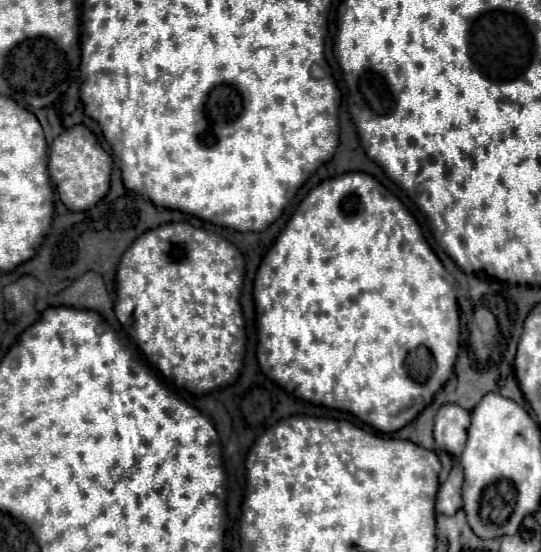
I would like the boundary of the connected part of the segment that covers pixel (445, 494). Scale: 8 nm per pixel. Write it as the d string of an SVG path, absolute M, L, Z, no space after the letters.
M456 463L446 479L446 483L440 485L436 495L436 513L442 515L454 515L458 509L462 509L462 467Z

